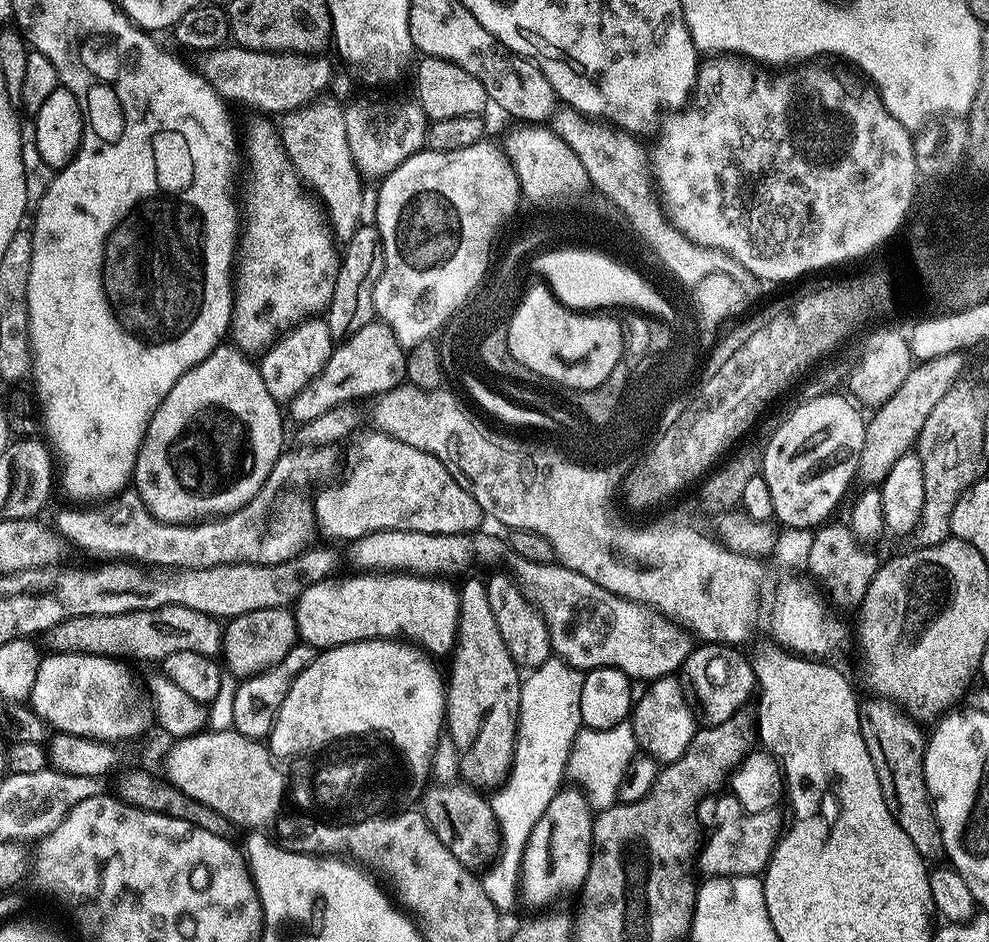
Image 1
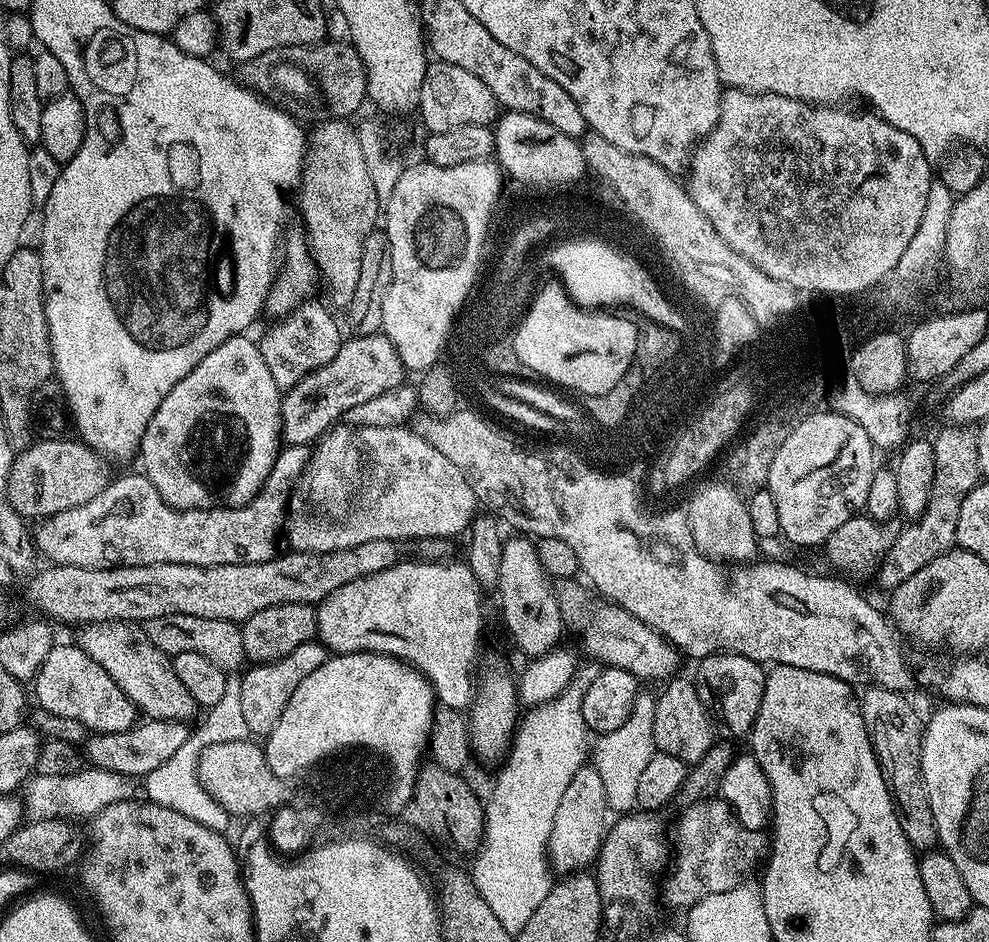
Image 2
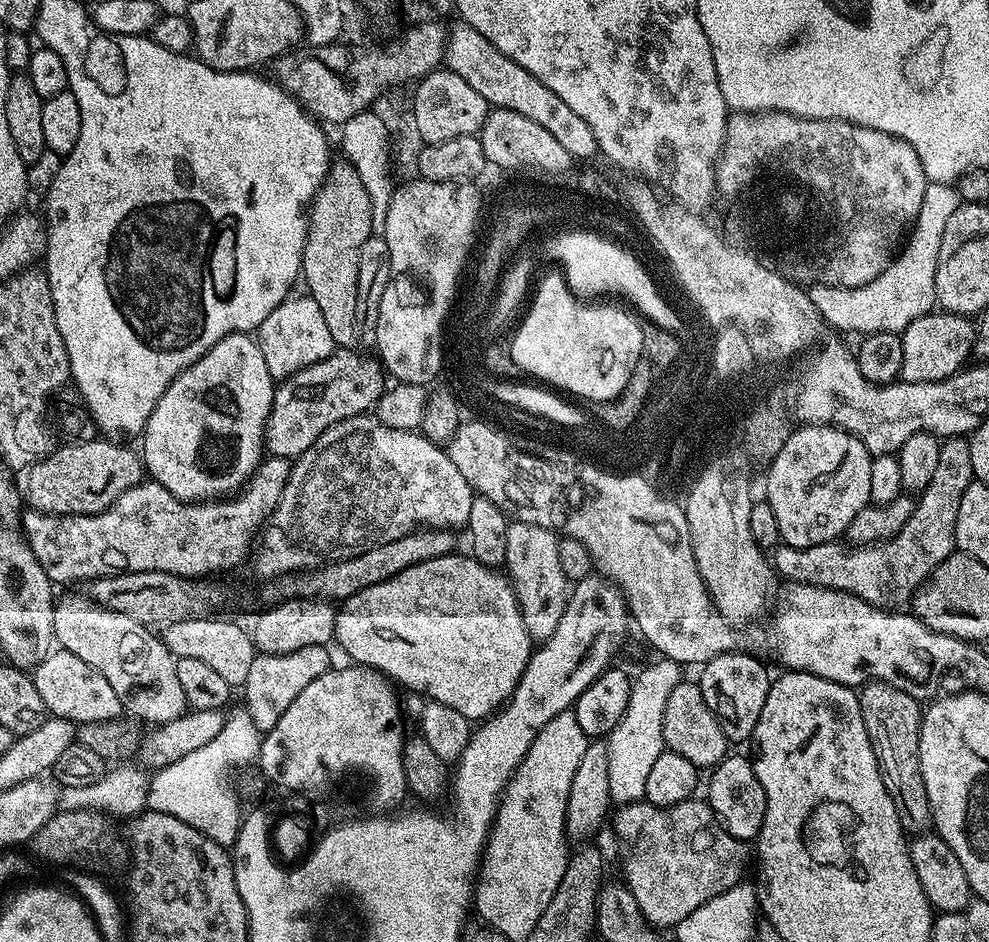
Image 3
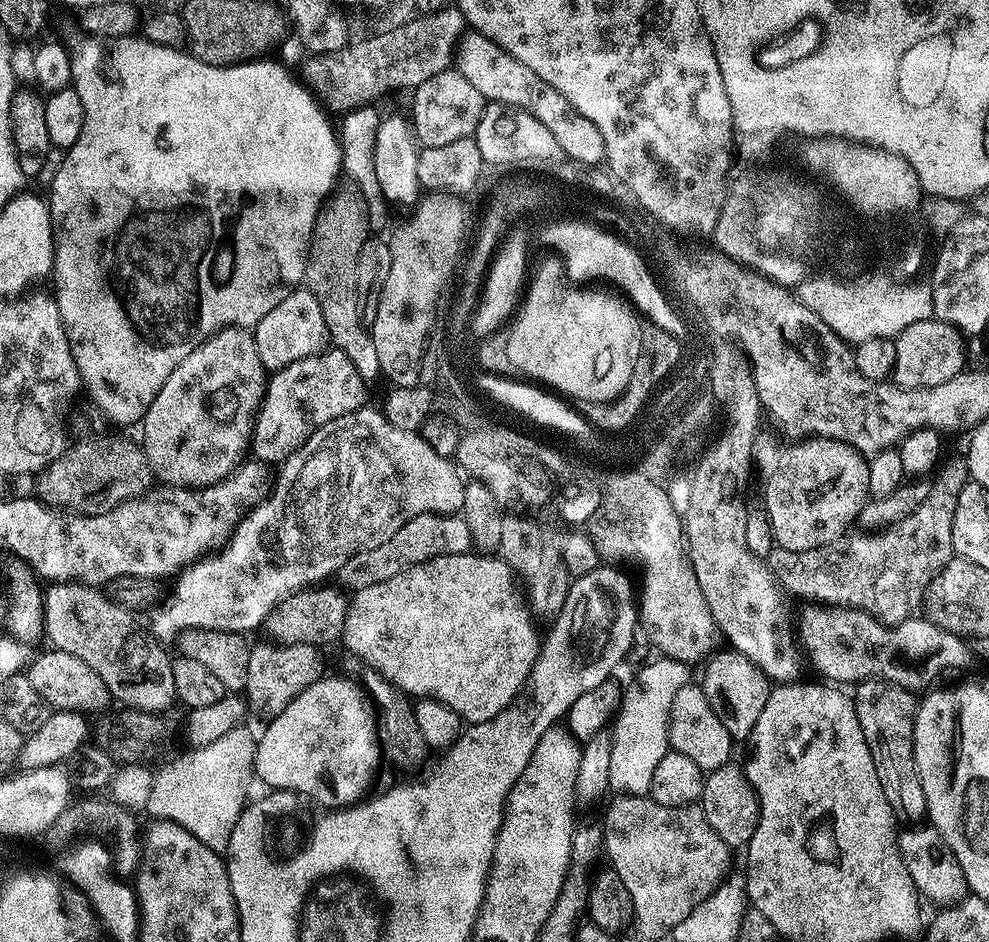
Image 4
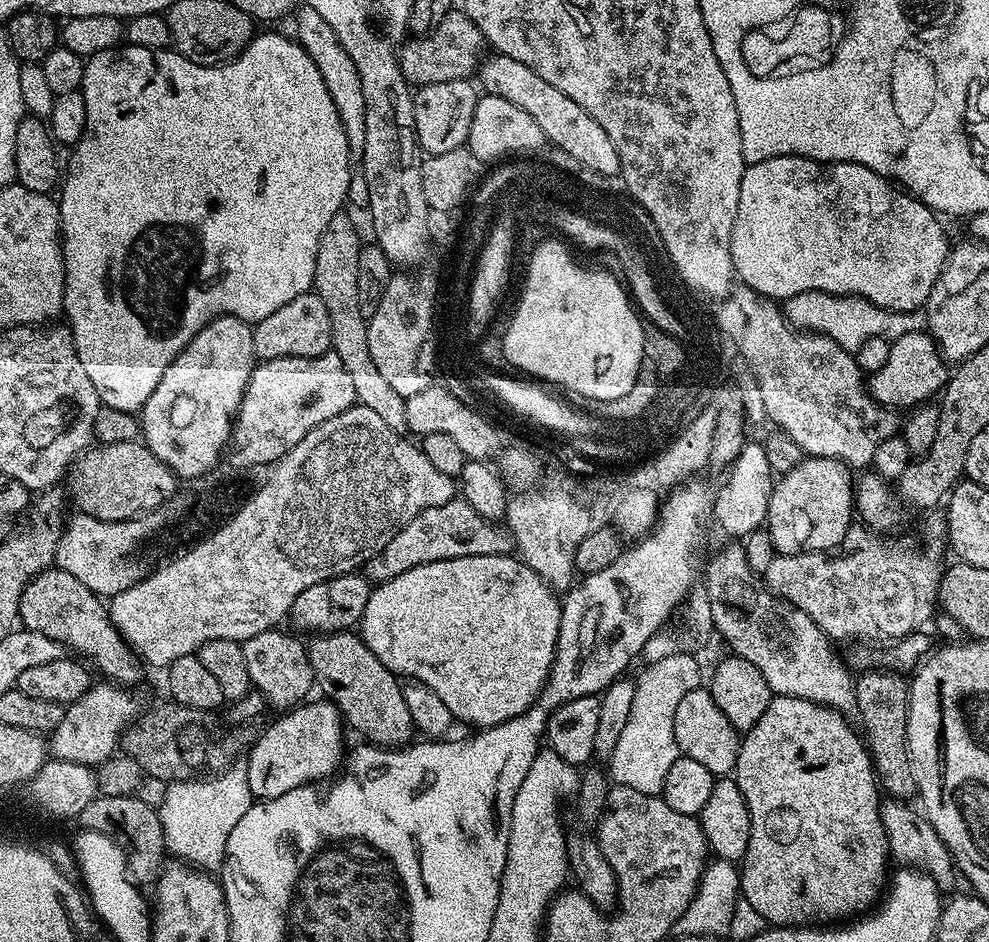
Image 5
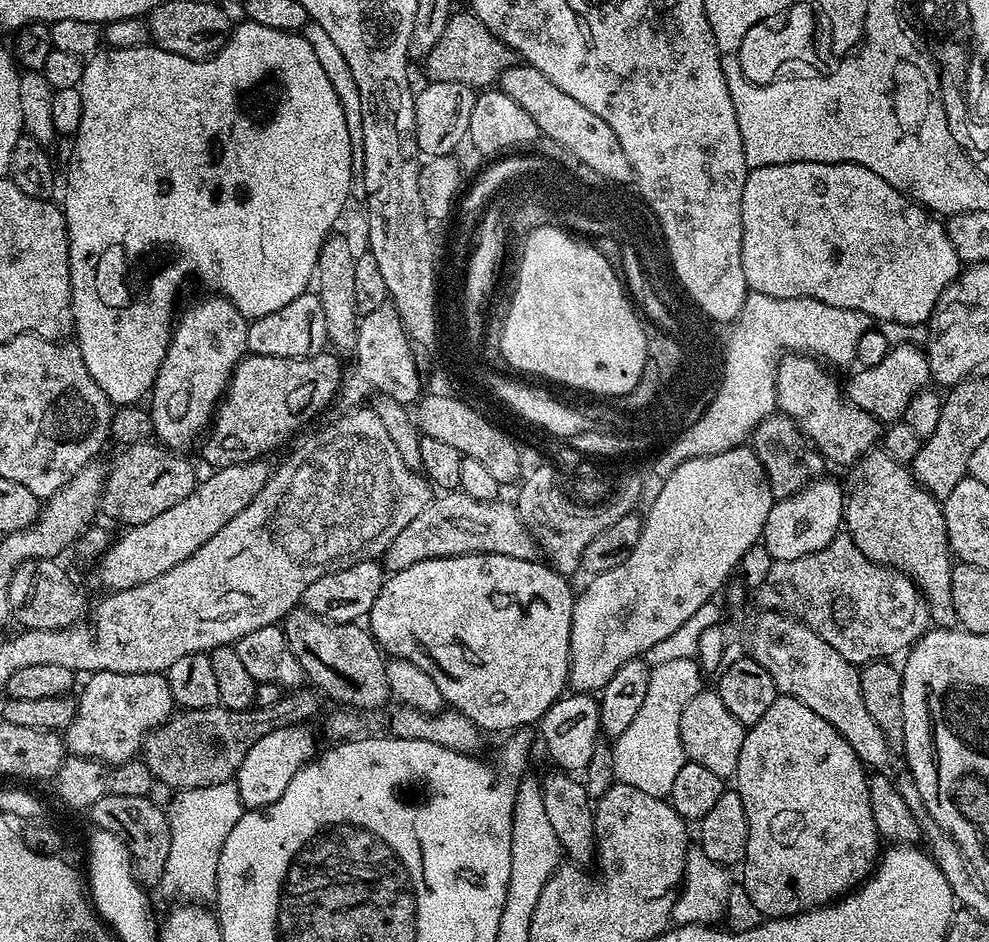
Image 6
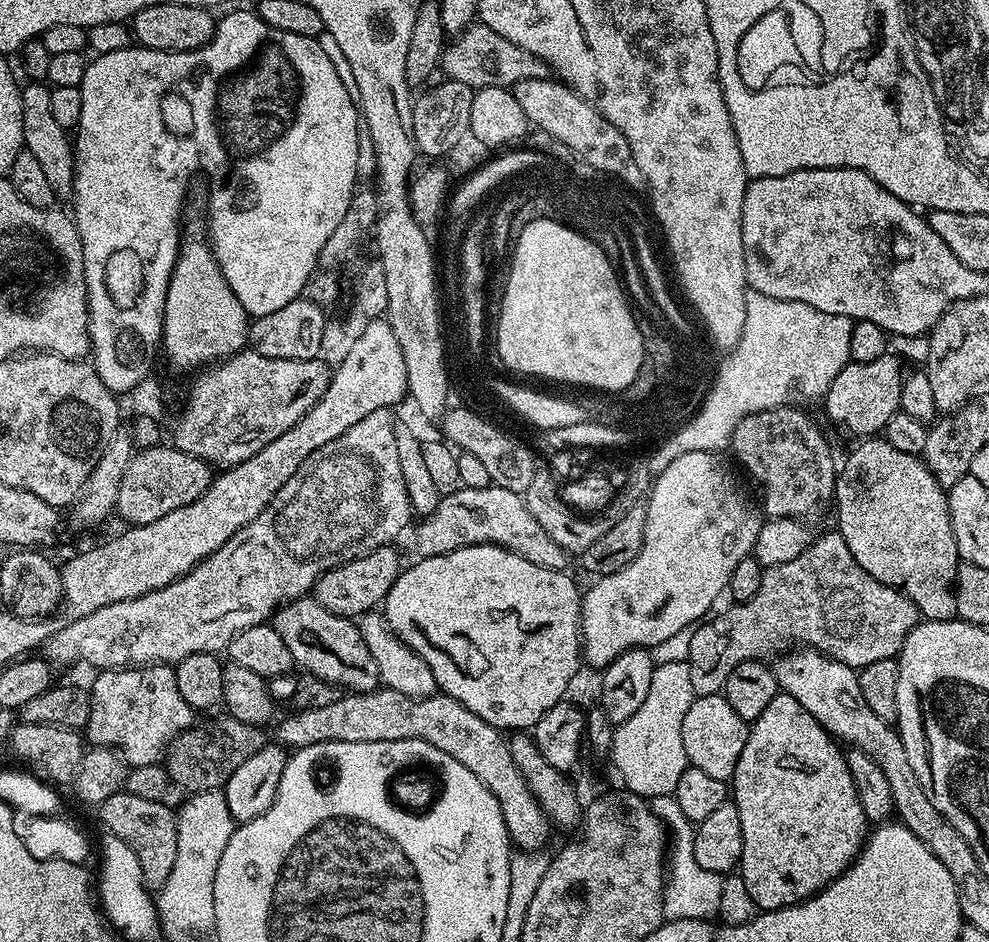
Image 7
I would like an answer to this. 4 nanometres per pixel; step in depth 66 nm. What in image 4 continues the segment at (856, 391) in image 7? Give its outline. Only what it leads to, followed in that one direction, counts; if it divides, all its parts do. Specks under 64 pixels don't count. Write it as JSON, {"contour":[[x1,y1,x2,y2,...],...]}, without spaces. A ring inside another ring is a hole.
{"contour":[[938,319,914,322,914,326,906,326,894,338,896,353,890,377,897,388,933,388,942,386,942,382,950,382,954,374,965,371,965,341,955,329]]}

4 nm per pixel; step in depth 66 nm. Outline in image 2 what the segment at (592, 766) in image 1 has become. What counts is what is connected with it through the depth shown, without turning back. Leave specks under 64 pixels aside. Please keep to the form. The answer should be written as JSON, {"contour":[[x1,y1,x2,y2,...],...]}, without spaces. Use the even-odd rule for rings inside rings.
{"contour":[[637,695,636,705,632,707,630,718,626,718,626,722,622,722,622,726,618,726,618,730,603,733,597,739,600,741,591,749,591,763,598,770,598,774,602,774,602,786,606,788,608,806,613,813,628,814,636,808,638,778,642,775,642,770,646,770,646,762,650,762,656,748,652,737,655,709,655,695]]}

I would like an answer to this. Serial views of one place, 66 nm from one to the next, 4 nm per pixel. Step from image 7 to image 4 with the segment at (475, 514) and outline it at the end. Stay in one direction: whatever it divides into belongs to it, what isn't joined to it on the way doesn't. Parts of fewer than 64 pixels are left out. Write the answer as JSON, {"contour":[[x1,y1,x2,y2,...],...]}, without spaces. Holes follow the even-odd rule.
{"contour":[[443,512,418,514,418,518,410,518,402,530,397,530,390,542,382,542,382,546,374,546,374,550,366,550,362,554,354,554,354,558,350,558,350,562,340,568,338,580,341,580,339,583,345,589,352,588,351,591,357,593,366,590,366,586,387,582,389,578,394,578,394,574,402,574,439,556,462,554,472,547,470,526,463,515]]}

